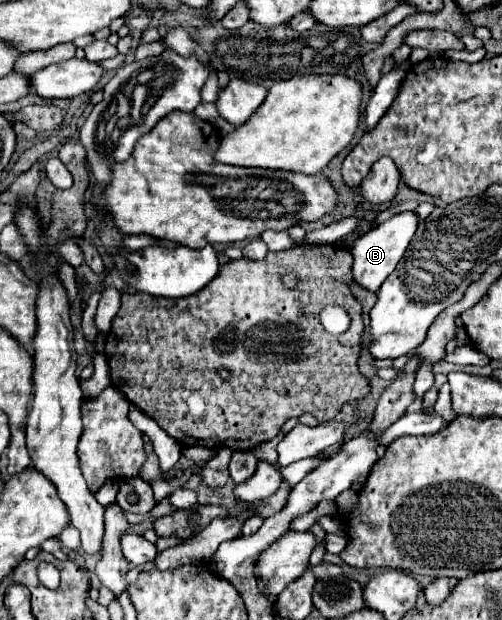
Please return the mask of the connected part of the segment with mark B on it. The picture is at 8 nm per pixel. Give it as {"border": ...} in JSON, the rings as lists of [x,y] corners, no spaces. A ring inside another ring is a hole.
{"border":[[[399,213],[391,219],[387,219],[385,223],[381,223],[379,227],[371,229],[369,233],[365,233],[363,237],[359,237],[355,243],[345,243],[345,241],[339,241],[337,245],[339,247],[345,247],[351,255],[353,255],[353,279],[359,287],[367,289],[367,291],[377,291],[381,287],[381,283],[395,271],[397,263],[401,261],[415,229],[417,229],[417,215],[415,213]]]}

